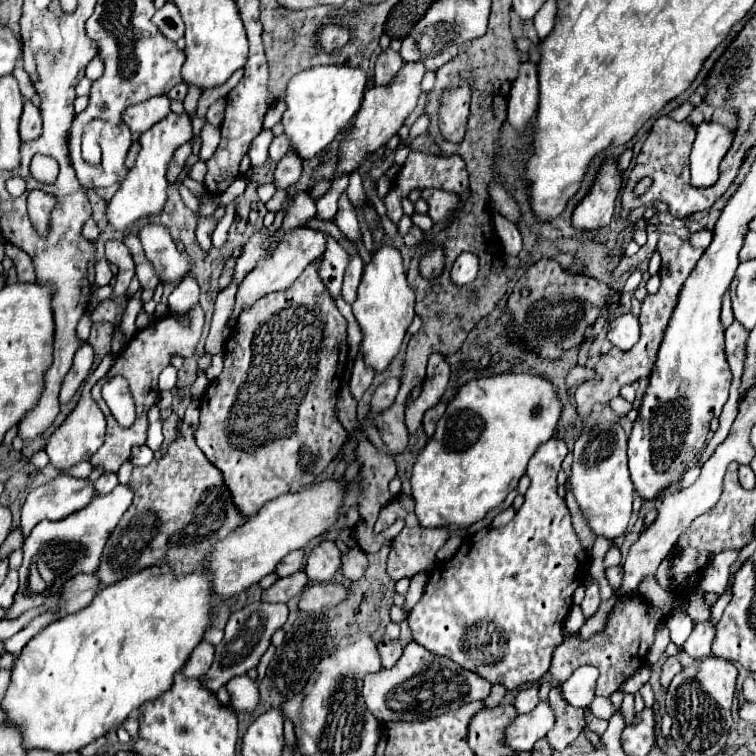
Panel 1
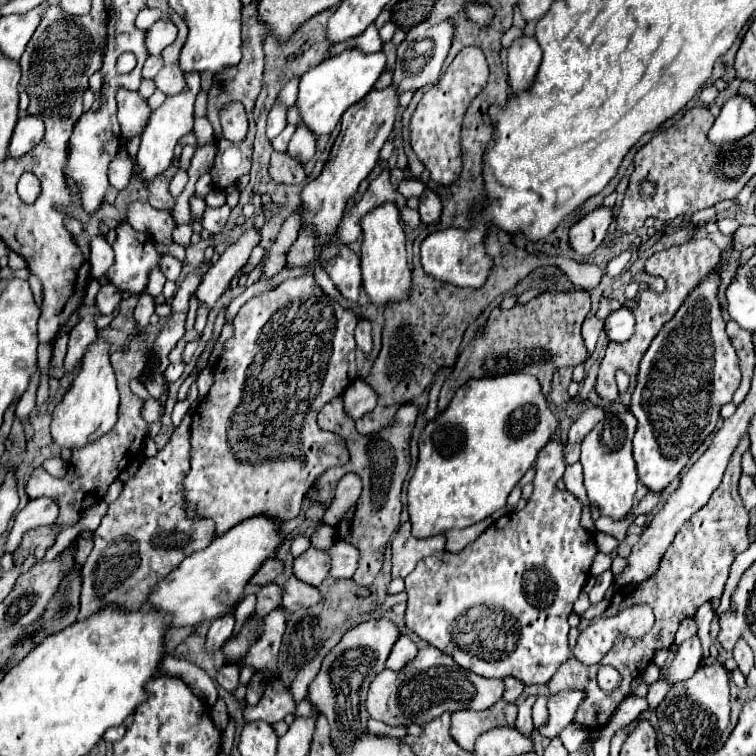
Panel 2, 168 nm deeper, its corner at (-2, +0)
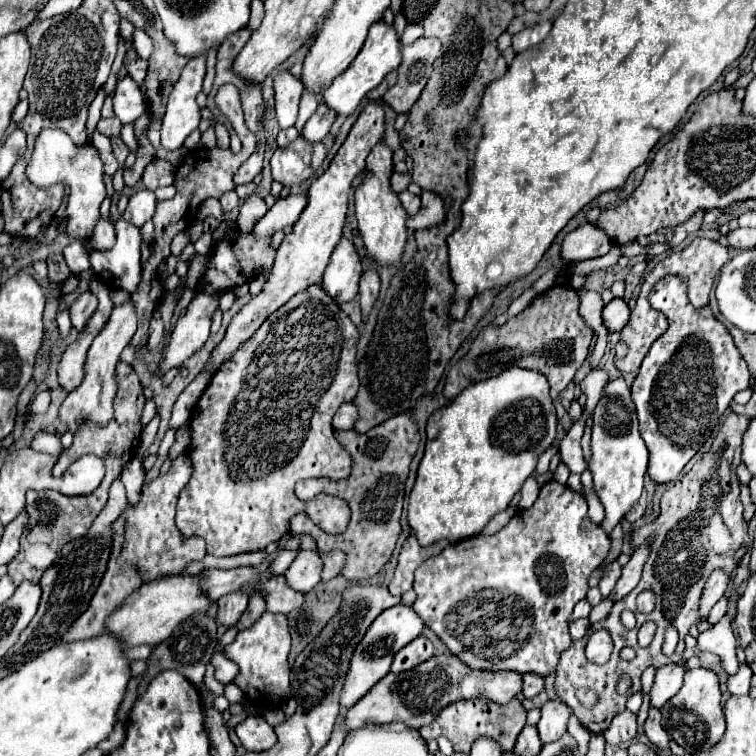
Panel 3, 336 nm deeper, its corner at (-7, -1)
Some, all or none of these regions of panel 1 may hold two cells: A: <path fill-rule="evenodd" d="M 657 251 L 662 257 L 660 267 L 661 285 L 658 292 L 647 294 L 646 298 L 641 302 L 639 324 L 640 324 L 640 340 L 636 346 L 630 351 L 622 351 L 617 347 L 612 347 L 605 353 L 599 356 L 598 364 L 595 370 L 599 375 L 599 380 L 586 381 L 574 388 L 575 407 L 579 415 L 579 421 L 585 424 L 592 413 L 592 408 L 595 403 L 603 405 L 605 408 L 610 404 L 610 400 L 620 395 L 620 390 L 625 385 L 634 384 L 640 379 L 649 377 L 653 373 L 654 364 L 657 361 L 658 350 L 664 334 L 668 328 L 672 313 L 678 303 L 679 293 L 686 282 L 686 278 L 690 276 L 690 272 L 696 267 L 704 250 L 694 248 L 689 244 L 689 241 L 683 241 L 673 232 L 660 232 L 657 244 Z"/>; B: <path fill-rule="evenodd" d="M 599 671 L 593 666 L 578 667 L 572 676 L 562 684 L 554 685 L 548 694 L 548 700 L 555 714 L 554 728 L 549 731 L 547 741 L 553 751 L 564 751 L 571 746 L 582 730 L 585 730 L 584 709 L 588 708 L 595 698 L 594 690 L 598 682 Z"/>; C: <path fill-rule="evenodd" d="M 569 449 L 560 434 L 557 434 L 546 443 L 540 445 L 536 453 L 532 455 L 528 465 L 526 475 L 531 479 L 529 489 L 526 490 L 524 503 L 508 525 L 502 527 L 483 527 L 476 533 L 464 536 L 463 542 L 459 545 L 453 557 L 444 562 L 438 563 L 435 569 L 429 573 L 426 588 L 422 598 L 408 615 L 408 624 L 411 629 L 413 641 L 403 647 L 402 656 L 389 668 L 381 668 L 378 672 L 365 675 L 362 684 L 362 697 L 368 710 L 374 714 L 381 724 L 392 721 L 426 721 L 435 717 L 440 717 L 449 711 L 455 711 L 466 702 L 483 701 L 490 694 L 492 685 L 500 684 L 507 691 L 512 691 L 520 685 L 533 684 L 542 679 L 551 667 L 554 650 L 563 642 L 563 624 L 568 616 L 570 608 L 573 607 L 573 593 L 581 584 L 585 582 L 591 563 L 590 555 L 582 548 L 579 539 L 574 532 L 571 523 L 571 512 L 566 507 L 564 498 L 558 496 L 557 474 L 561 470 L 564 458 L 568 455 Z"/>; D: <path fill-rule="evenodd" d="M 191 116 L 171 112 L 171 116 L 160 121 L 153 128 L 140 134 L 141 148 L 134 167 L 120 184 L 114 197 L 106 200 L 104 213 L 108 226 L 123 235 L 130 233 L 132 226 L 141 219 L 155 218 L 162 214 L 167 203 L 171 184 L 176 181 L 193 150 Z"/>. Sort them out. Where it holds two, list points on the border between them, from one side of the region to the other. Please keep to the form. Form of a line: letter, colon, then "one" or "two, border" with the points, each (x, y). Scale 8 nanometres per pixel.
A: one
B: two, border (561, 684), (560, 690), (565, 700), (583, 709)
C: two, border (414, 640), (431, 652), (451, 658), (461, 666), (480, 674), (492, 684)
D: two, border (189, 141), (184, 142), (173, 153), (168, 164), (167, 177), (171, 183)

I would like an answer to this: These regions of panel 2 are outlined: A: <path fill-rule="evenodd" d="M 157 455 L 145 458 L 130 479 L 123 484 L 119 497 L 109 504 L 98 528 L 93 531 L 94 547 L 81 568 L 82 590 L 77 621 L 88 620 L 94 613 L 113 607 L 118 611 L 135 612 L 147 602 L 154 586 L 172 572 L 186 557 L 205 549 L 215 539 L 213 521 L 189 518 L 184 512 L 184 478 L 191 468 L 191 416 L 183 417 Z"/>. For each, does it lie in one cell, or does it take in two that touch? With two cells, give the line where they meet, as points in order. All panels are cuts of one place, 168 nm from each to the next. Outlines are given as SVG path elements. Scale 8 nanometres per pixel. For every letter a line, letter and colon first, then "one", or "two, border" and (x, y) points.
A: one

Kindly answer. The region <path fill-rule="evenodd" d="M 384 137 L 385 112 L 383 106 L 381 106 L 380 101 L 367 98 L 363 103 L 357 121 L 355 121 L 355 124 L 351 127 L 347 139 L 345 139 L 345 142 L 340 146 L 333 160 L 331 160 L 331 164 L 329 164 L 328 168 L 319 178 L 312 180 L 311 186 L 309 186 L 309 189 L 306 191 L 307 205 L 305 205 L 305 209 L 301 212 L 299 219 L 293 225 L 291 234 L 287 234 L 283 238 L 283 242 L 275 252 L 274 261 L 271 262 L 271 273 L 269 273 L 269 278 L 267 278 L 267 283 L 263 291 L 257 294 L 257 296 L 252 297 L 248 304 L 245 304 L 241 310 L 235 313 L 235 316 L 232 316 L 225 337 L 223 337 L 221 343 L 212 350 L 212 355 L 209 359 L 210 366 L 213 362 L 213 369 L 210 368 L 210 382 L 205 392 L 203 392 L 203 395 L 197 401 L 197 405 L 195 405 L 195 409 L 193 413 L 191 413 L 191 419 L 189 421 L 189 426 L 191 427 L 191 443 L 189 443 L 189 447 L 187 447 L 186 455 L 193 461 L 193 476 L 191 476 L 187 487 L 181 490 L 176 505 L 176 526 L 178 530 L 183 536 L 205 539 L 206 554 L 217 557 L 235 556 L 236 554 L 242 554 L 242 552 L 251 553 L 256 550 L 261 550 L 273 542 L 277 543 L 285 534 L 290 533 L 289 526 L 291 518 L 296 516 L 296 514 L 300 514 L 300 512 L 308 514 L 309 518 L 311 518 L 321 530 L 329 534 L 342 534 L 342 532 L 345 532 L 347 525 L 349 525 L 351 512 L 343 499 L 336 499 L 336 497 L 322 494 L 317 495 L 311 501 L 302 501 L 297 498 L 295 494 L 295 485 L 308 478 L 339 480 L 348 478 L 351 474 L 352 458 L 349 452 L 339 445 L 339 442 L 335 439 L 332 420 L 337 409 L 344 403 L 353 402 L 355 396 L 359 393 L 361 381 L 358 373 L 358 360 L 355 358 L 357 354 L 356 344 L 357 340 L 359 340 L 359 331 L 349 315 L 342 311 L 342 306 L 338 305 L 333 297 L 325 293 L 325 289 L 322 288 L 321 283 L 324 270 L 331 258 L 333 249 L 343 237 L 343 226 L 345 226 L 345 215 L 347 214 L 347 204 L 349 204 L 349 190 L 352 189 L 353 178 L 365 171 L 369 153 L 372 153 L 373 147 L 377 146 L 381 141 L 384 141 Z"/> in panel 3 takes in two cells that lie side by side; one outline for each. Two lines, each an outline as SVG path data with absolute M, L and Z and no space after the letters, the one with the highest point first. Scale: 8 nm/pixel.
M366 99L363 103L357 121L351 127L347 139L331 160L328 168L317 179L313 179L311 186L306 191L307 205L301 212L299 219L293 225L291 234L283 238L283 242L275 252L274 261L271 262L271 273L263 291L252 297L248 304L232 316L225 337L219 345L214 347L209 359L210 366L213 362L211 374L217 373L221 364L236 352L239 345L250 338L266 322L277 308L283 306L291 297L308 289L311 285L322 283L324 270L331 258L333 249L343 237L343 226L349 204L349 190L355 176L365 171L367 158L372 153L373 147L384 141L385 137L385 112L380 101Z
M321 283L311 285L308 289L301 291L291 297L285 304L266 318L261 326L250 338L239 345L236 352L226 359L217 373L211 374L210 382L205 392L197 401L189 426L191 427L191 443L187 447L186 455L193 461L193 476L189 480L186 488L181 490L176 505L176 526L183 536L200 537L205 539L206 554L211 556L235 556L242 552L254 552L261 550L271 543L277 543L285 534L290 533L290 521L293 516L305 512L321 530L329 534L342 534L345 532L350 521L350 509L343 499L328 495L317 495L311 501L302 501L295 494L295 485L300 481L311 478L327 478L330 480L339 480L348 478L351 474L352 458L349 452L345 450L334 436L332 426L333 416L342 404L353 402L355 396L359 393L361 381L358 373L357 340L359 340L359 331L346 312L342 311L342 306L334 301L333 297L325 293Z

